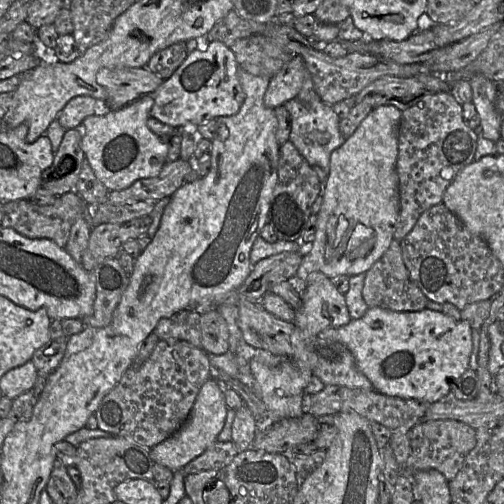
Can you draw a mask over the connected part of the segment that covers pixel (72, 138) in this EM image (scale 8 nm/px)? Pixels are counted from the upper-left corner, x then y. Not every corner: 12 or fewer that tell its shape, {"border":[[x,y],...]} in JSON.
{"border":[[81,125],[65,132],[40,188],[74,191],[85,159]]}

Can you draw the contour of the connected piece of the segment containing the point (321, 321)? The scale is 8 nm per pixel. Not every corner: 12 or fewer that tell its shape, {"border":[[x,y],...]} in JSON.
{"border":[[310,273],[293,323],[305,336],[351,321],[344,295]]}

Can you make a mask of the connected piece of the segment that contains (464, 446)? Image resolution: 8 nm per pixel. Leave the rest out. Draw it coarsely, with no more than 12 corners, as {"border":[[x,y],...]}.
{"border":[[456,420],[409,429],[403,474],[437,470],[451,481],[476,445]]}

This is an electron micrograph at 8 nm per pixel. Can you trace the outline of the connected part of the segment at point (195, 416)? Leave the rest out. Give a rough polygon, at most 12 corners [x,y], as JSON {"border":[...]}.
{"border":[[204,383],[182,426],[150,449],[173,472],[218,441],[224,388]]}

